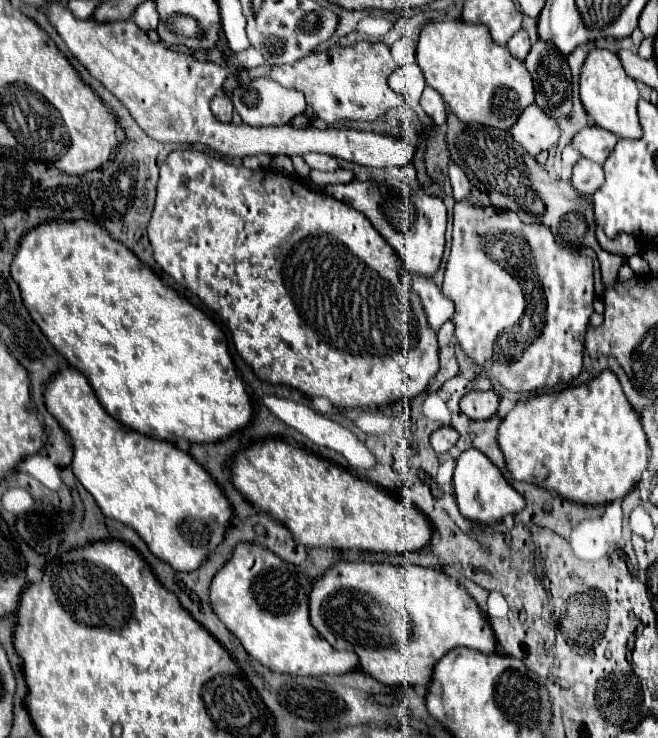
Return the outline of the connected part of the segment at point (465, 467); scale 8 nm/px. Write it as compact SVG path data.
M475 448L465 450L459 456L453 474L453 488L461 514L475 524L495 524L505 520L507 516L515 516L515 512L521 512L521 508L525 508L523 496L515 488L511 488L499 468L493 466L491 460Z

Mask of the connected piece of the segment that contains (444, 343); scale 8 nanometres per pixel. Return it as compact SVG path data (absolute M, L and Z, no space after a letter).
M449 320L447 324L443 324L441 332L437 332L437 338L439 338L439 348L447 348L453 340L455 340L455 334L453 334L453 322Z

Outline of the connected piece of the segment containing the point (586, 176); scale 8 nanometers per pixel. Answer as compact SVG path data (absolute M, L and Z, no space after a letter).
M579 160L573 166L573 188L583 194L583 196L591 196L593 192L597 192L597 188L601 188L605 176L603 176L603 168L591 160Z

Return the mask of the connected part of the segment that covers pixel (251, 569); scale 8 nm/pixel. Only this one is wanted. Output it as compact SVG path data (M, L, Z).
M239 542L233 550L233 556L219 568L219 572L213 576L211 588L209 588L209 604L217 618L237 636L245 652L267 666L273 672L285 672L285 674L297 674L297 676L321 676L321 674L345 674L357 668L357 656L353 652L335 650L325 638L319 636L319 632L309 622L309 602L307 596L311 592L311 580L293 564L283 562L277 554L271 550L259 546L259 544L247 544Z

